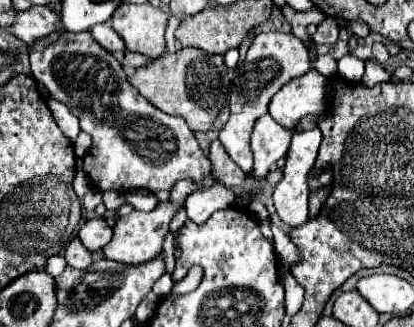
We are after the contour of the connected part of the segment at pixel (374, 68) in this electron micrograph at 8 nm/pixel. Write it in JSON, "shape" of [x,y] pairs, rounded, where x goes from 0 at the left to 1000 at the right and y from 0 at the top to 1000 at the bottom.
{"shape":[[[886,187],[886,211],[882,211],[882,229],[877,229],[877,242],[872,242],[877,260],[901,266],[901,260],[925,254],[925,248],[940,248],[940,242],[944,242],[944,229],[940,229],[915,193],[906,193],[906,187]]]}

